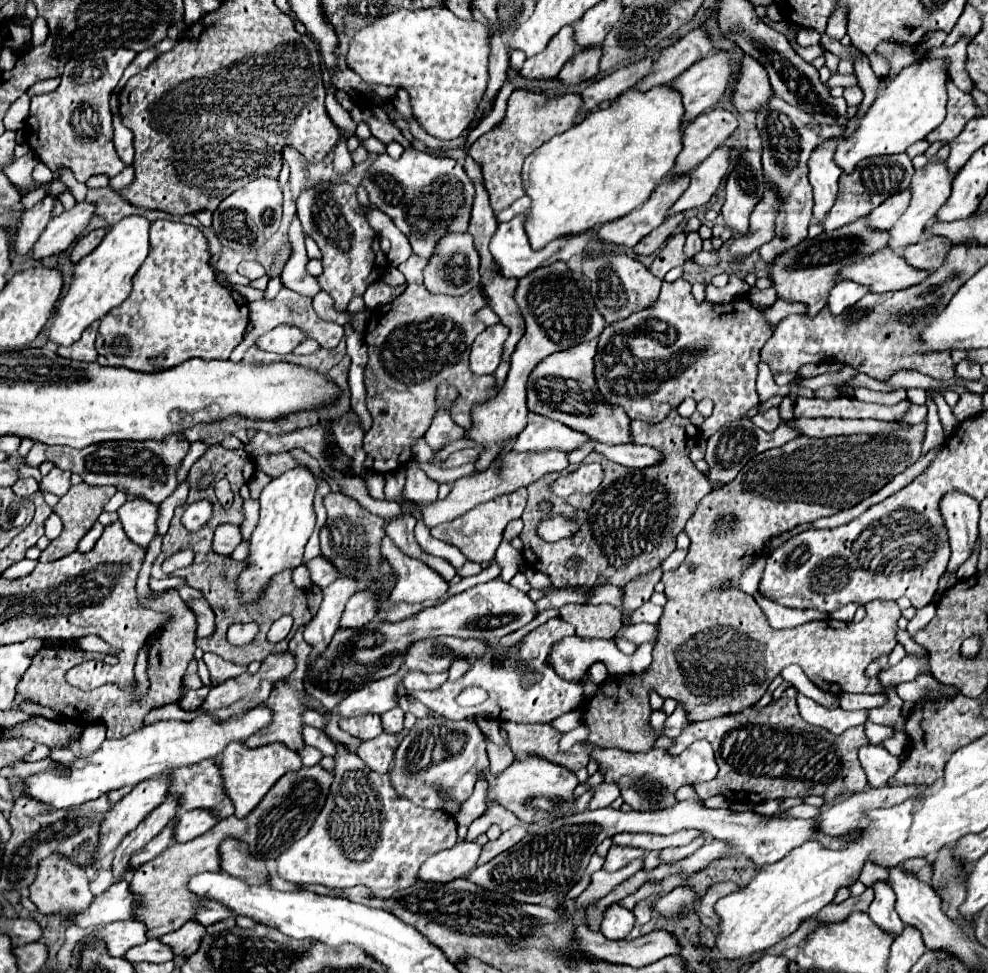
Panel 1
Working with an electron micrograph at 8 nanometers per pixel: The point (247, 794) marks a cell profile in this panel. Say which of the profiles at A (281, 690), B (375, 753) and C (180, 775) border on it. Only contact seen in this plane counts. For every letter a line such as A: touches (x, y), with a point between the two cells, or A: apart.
A: touches (272, 743)
B: apart
C: touches (225, 788)

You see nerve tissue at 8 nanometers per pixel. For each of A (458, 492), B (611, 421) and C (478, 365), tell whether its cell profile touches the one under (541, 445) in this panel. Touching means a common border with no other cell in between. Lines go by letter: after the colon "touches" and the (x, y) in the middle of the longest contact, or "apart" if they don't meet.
A: touches (541, 451)
B: touches (563, 424)
C: apart

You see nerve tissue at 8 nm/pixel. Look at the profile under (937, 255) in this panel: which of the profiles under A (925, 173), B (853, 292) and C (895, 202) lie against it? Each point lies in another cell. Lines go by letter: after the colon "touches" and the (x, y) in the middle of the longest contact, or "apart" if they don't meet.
A: touches (912, 243)
B: apart
C: apart

